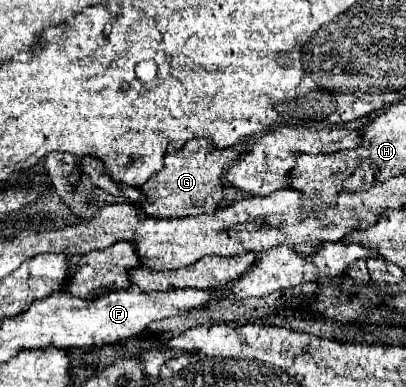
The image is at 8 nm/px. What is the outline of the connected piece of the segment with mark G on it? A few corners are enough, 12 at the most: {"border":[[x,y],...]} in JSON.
{"border":[[248,144],[166,153],[140,190],[152,216],[214,214]]}

